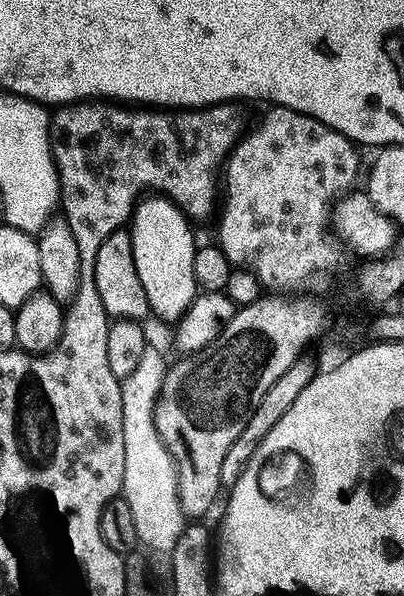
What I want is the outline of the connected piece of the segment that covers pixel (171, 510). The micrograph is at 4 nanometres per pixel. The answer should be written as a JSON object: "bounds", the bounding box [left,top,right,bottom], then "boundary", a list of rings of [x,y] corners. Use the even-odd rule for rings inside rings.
{"bounds":[121,345,186,557],"boundary":[[[148,345],[131,375],[121,380],[121,410],[123,412],[124,436],[124,479],[122,480],[122,497],[127,501],[134,517],[134,523],[139,542],[148,546],[162,557],[168,557],[175,549],[176,539],[179,538],[186,526],[186,516],[178,499],[178,476],[175,473],[174,460],[159,439],[154,423],[155,400],[158,398],[163,377],[168,368],[168,361],[163,355]]]}

